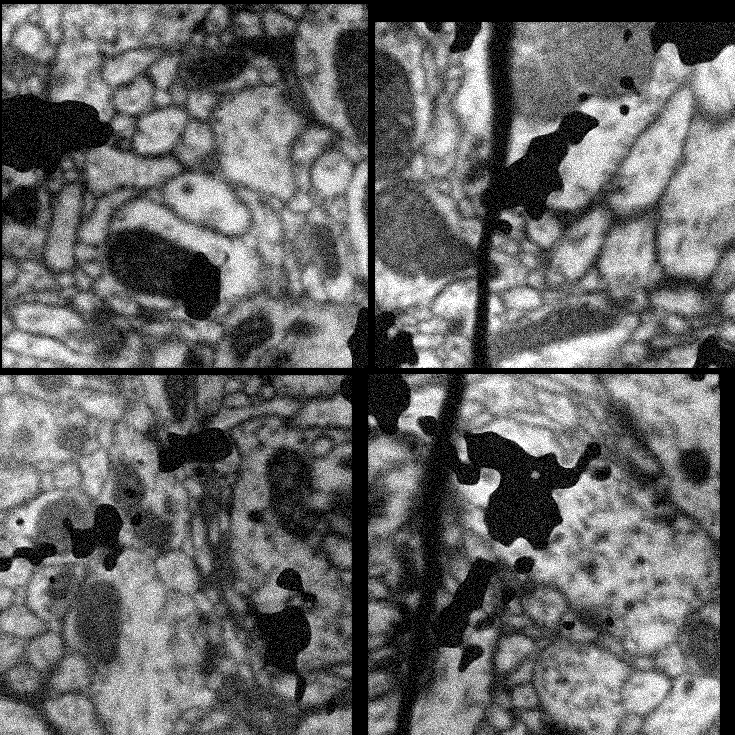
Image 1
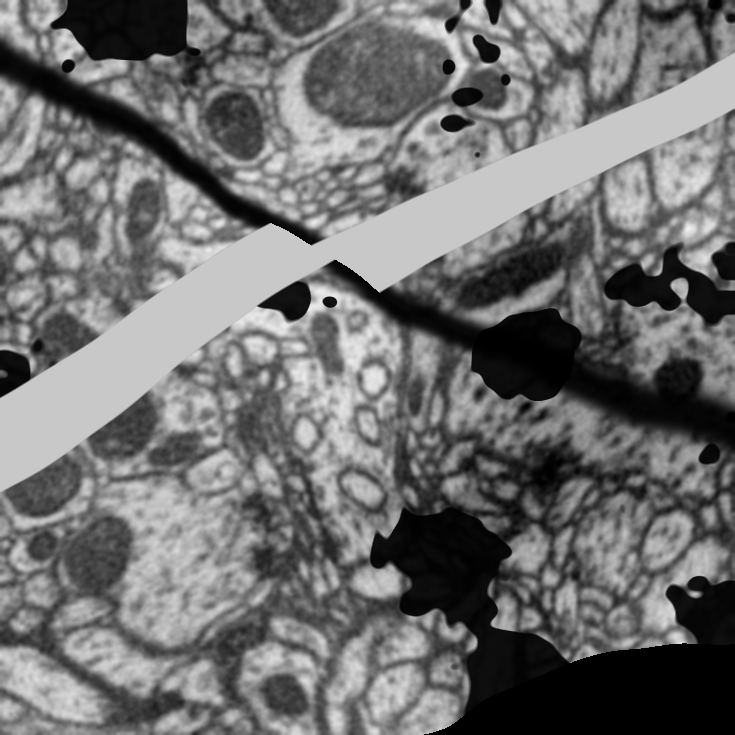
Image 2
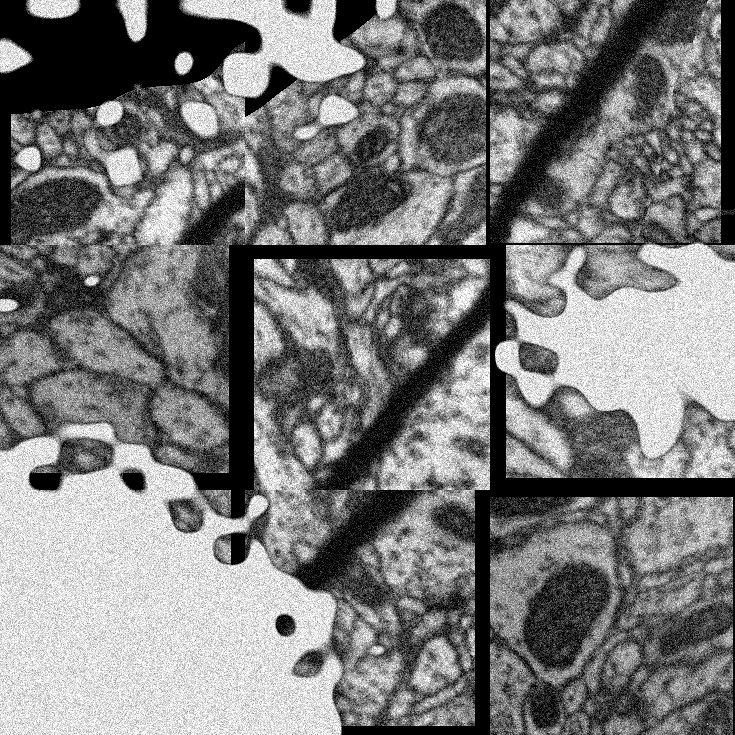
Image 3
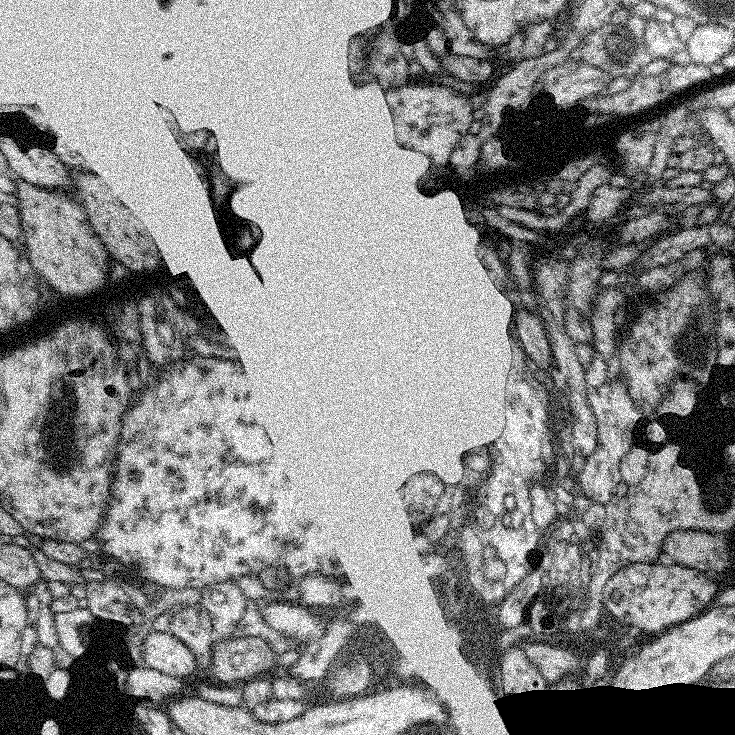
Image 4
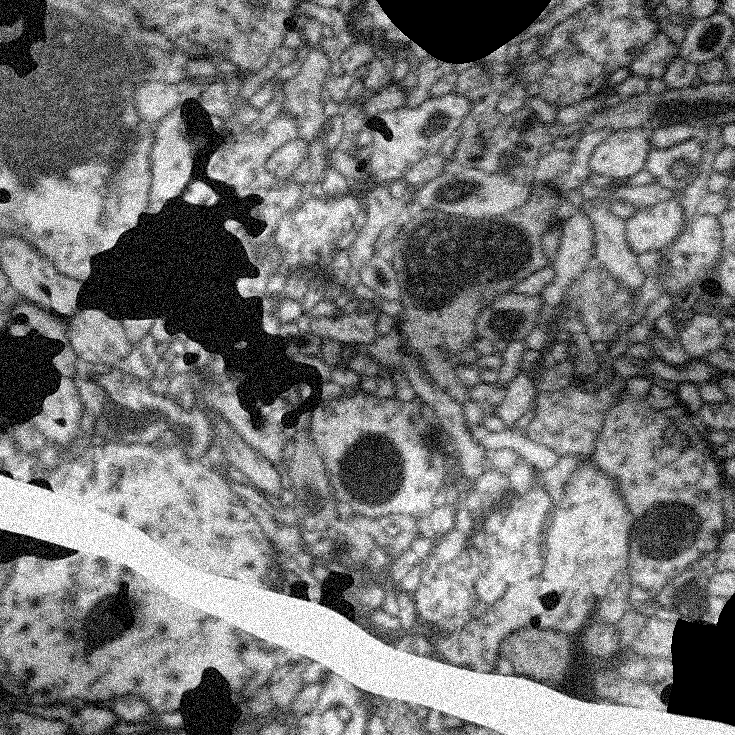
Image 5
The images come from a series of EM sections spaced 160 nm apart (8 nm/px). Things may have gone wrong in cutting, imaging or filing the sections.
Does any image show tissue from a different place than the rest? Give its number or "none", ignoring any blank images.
none

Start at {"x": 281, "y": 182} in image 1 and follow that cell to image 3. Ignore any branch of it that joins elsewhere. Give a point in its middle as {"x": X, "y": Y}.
{"x": 368, "y": 676}

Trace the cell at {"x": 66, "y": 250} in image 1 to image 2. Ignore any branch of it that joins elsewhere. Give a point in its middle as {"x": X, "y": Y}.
{"x": 14, "y": 153}

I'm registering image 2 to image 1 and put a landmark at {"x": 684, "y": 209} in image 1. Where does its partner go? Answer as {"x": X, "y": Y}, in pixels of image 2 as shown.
{"x": 658, "y": 65}

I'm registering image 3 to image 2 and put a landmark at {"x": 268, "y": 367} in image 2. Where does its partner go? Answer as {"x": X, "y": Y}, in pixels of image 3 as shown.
{"x": 549, "y": 102}

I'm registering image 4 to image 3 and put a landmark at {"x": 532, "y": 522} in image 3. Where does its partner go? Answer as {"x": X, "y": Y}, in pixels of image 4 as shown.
{"x": 475, "y": 144}

